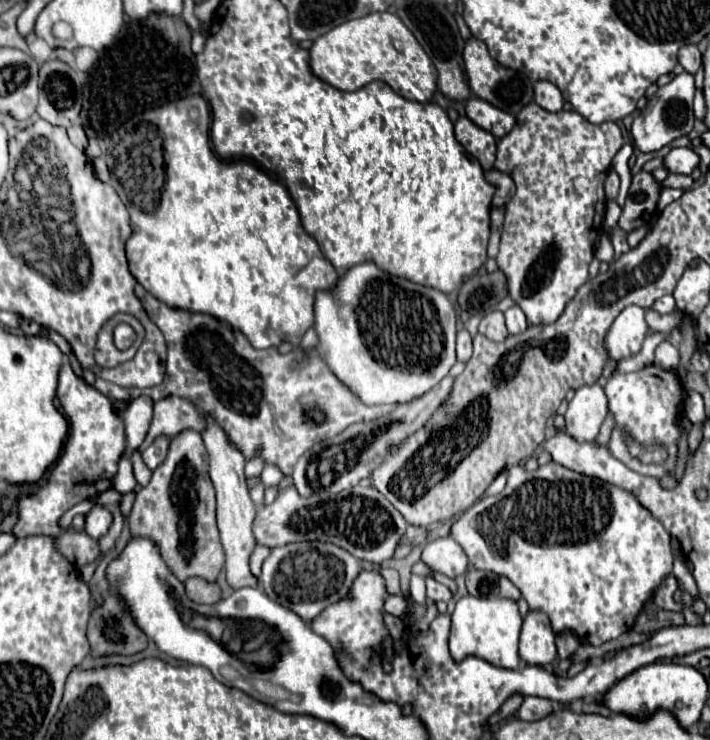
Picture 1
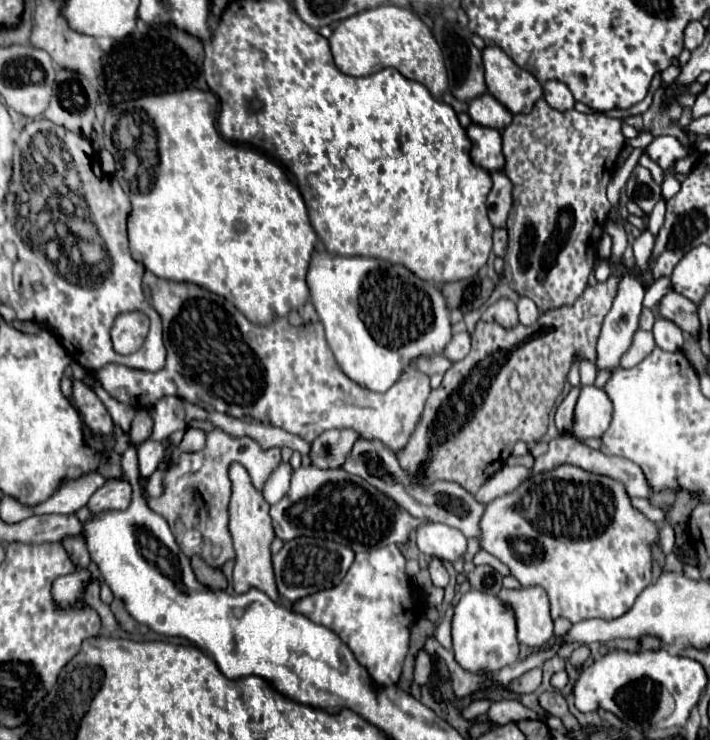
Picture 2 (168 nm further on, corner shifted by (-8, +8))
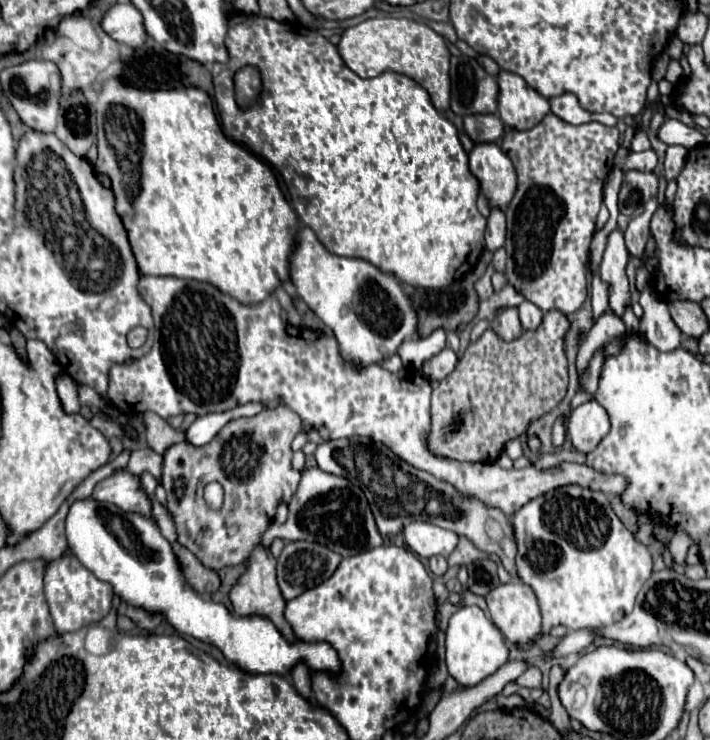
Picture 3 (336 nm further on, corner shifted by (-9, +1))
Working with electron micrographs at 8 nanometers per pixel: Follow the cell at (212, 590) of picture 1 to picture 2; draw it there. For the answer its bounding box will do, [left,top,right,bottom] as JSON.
[192,555,226,589]

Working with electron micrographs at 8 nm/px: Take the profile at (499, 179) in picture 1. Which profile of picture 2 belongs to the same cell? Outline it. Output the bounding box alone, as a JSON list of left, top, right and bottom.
[486,171,512,229]

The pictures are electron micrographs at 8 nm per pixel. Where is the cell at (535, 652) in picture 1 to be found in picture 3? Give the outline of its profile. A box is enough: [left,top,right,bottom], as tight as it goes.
[485,580,543,644]

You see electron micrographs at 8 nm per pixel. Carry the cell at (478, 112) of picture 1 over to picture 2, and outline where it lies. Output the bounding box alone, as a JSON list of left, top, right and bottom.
[468,93,512,131]

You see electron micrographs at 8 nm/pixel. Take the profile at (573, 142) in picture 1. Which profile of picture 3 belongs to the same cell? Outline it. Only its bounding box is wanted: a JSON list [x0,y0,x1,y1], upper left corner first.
[501,114,619,314]

